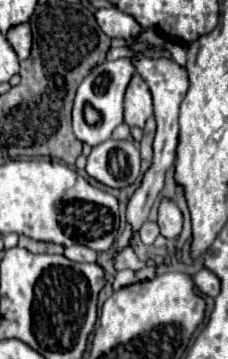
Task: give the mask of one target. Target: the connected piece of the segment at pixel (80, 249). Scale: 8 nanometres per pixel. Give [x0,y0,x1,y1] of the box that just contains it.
[64,245,96,263]

